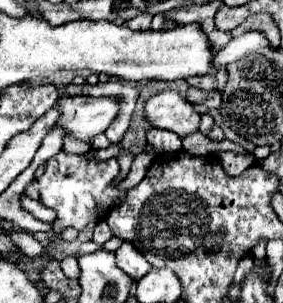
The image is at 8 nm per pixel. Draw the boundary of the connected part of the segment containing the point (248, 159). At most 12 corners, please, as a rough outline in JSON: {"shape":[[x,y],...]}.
{"shape":[[218,153],[226,175],[242,175],[254,161],[252,153]]}

